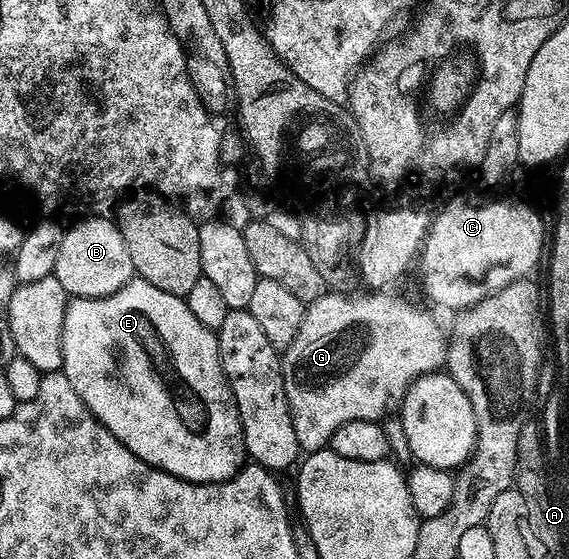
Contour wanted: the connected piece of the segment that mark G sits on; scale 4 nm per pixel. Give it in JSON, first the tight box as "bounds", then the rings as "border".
{"bounds":[281,292,448,452],"border":[[[327,292],[316,301],[306,306],[306,315],[302,318],[300,332],[296,332],[296,340],[281,355],[282,375],[284,376],[284,392],[290,405],[290,415],[292,416],[292,428],[296,428],[296,440],[299,451],[313,452],[330,445],[332,432],[340,428],[340,424],[348,424],[348,420],[372,420],[373,422],[385,419],[389,410],[397,411],[400,403],[406,397],[407,390],[418,378],[425,377],[426,374],[433,374],[441,371],[446,366],[448,351],[448,334],[438,327],[438,322],[426,310],[421,310],[418,306],[413,306],[410,302],[405,302],[402,298],[390,294],[394,292],[365,292],[366,294],[333,294]]]}

